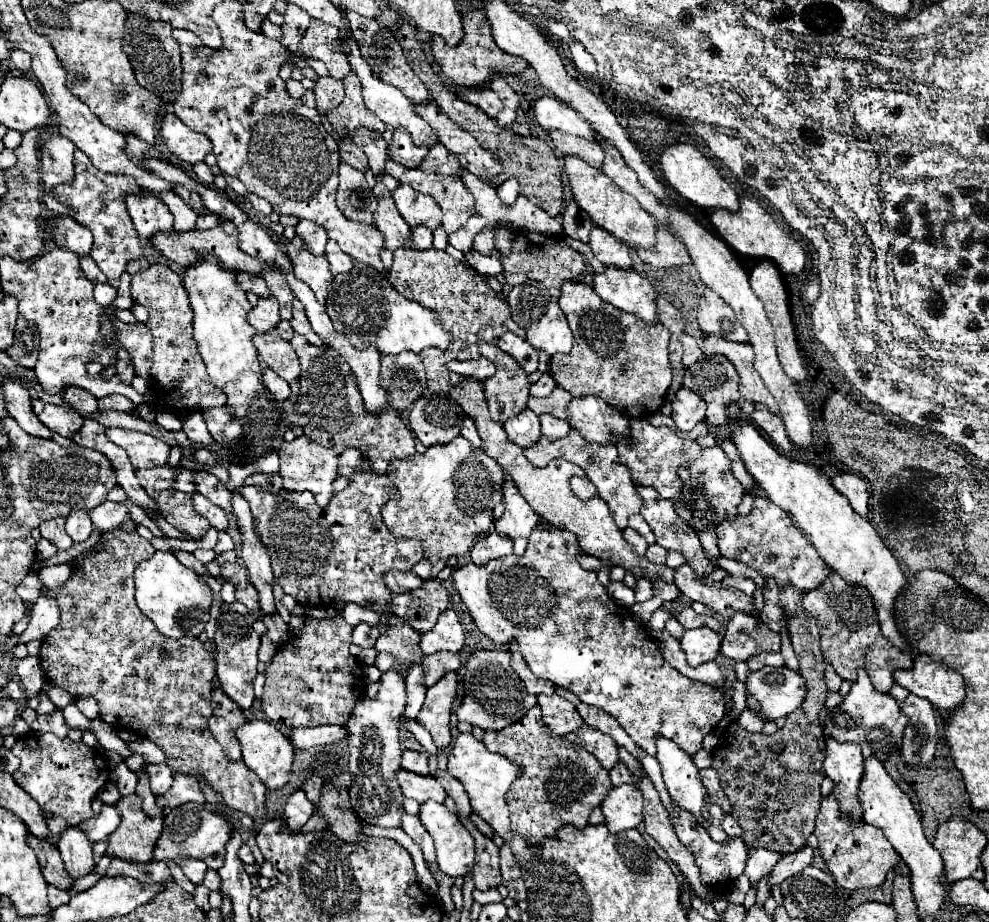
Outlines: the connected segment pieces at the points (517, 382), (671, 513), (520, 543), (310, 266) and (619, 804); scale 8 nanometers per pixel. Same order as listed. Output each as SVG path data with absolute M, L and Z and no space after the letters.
M480 342L480 352L496 364L496 374L486 380L486 400L492 420L504 424L508 418L520 414L528 404L530 380L524 368L498 346Z
M636 486L636 490L638 490L638 494L642 496L642 500L644 500L644 504L642 504L642 508L640 508L640 514L642 514L642 518L648 522L648 526L652 528L652 532L656 534L656 544L660 544L660 546L664 546L664 548L672 548L672 550L678 550L678 552L682 552L684 554L684 558L688 560L688 564L694 568L694 572L698 574L698 576L704 576L704 574L710 574L710 572L714 572L714 566L710 564L710 560L706 558L706 554L704 554L704 550L702 550L702 546L700 546L700 540L698 540L698 536L696 536L696 532L690 528L690 524L686 524L680 516L678 516L678 512L674 510L674 500L666 500L666 498L662 498L654 488L650 488L650 486Z
M506 474L502 488L502 502L506 504L504 514L496 520L496 532L510 536L514 542L516 556L522 556L528 546L528 536L540 522L540 516L530 508L530 504L520 496L514 480Z
M298 236L288 242L288 258L292 258L294 276L312 288L320 304L326 304L328 288L332 284L328 260L324 256L312 256Z
M622 784L608 792L602 802L602 814L606 816L606 828L618 834L628 828L642 824L642 804L644 798L634 784Z

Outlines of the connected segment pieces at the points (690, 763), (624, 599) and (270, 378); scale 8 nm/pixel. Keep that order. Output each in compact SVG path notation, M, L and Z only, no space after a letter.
M664 736L656 738L656 748L658 748L656 760L662 766L662 778L674 802L682 810L688 810L690 814L694 814L700 824L710 822L702 814L702 806L708 798L708 790L702 784L700 770L696 768L692 756L684 752L676 742Z
M610 582L610 584L608 584L608 592L610 592L610 596L612 596L620 606L630 608L630 606L634 604L634 590L628 588L624 582Z
M270 368L264 370L262 382L276 396L276 400L288 400L290 398L290 384L284 378L280 378L276 372L272 372Z

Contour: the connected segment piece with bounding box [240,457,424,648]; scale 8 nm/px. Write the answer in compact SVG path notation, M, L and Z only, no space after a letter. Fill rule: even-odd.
M364 457L362 468L352 474L349 480L348 486L342 491L334 492L330 504L324 508L320 508L314 502L314 496L310 492L280 490L272 494L262 486L240 486L240 492L244 492L244 498L252 508L252 516L256 520L256 532L260 540L264 540L264 546L268 548L274 576L282 586L284 594L290 594L292 598L296 598L298 604L306 608L328 608L338 602L342 604L354 602L358 606L380 612L380 622L376 626L360 622L352 636L354 644L372 648L380 632L384 632L384 616L392 614L388 612L392 592L388 592L388 586L384 584L384 572L388 570L408 572L424 554L422 554L422 544L418 540L400 540L398 536L392 536L392 532L388 532L386 524L382 522L380 510L396 494L396 486L390 482L388 476L374 476L368 458Z

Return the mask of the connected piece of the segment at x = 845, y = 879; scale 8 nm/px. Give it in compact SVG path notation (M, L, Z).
M832 794L822 798L814 834L820 842L818 850L822 858L826 860L828 870L832 872L836 882L848 890L880 886L888 870L900 860L900 856L894 852L894 848L890 846L890 842L884 838L884 834L878 828L868 826L866 822L860 822L856 828L850 826L848 818L838 810L836 798Z

